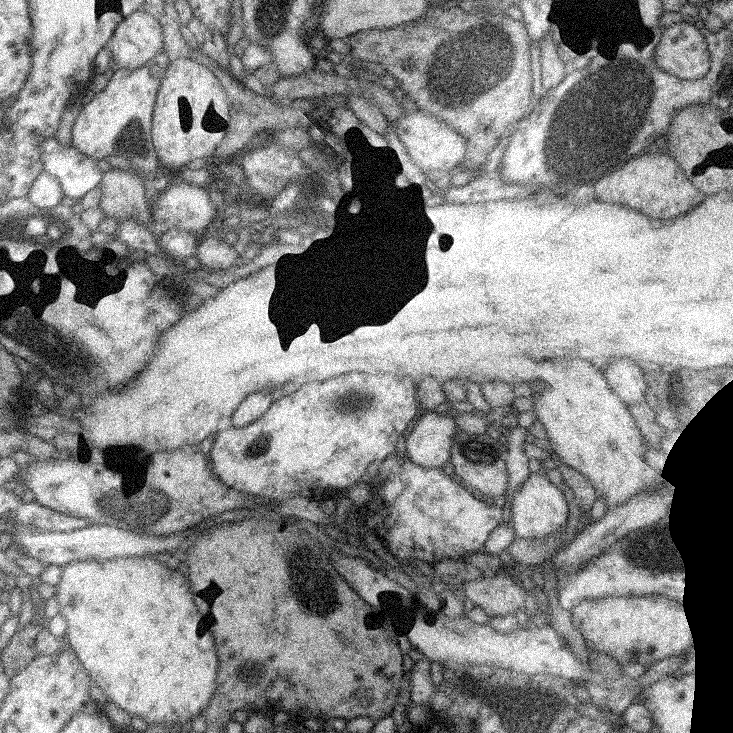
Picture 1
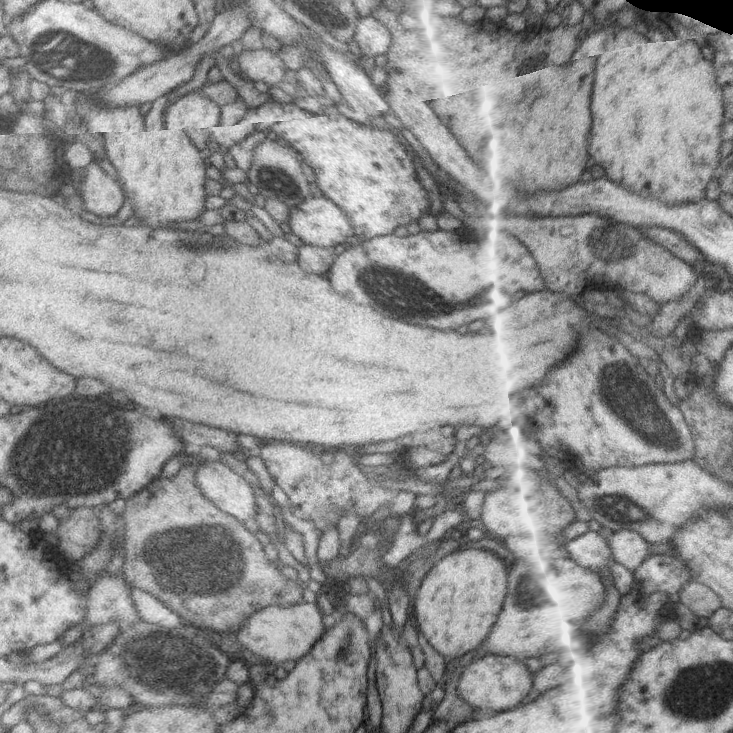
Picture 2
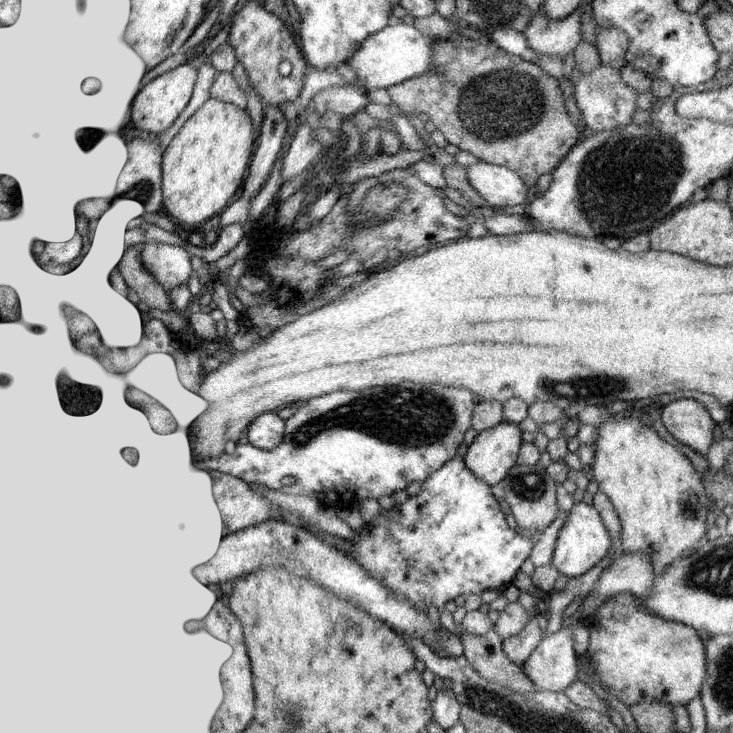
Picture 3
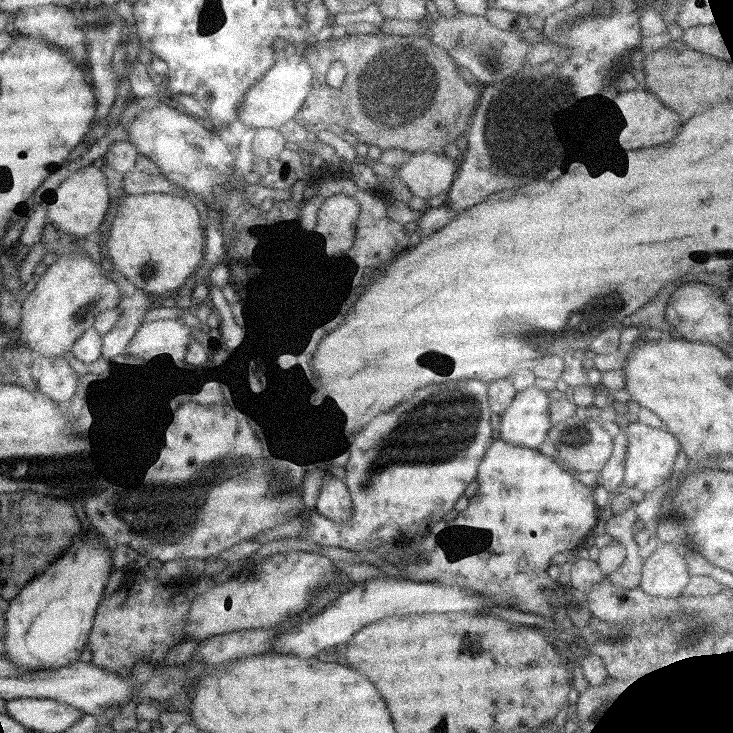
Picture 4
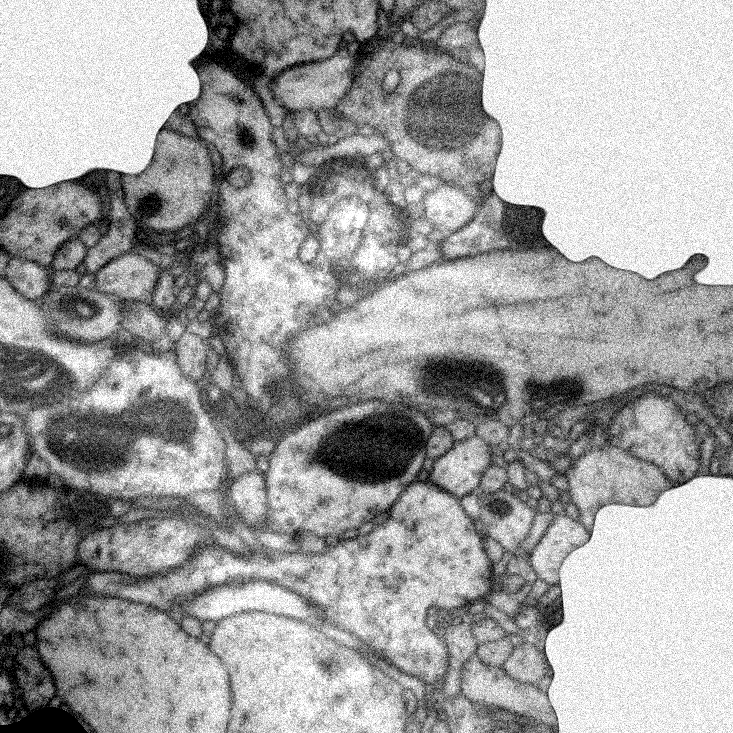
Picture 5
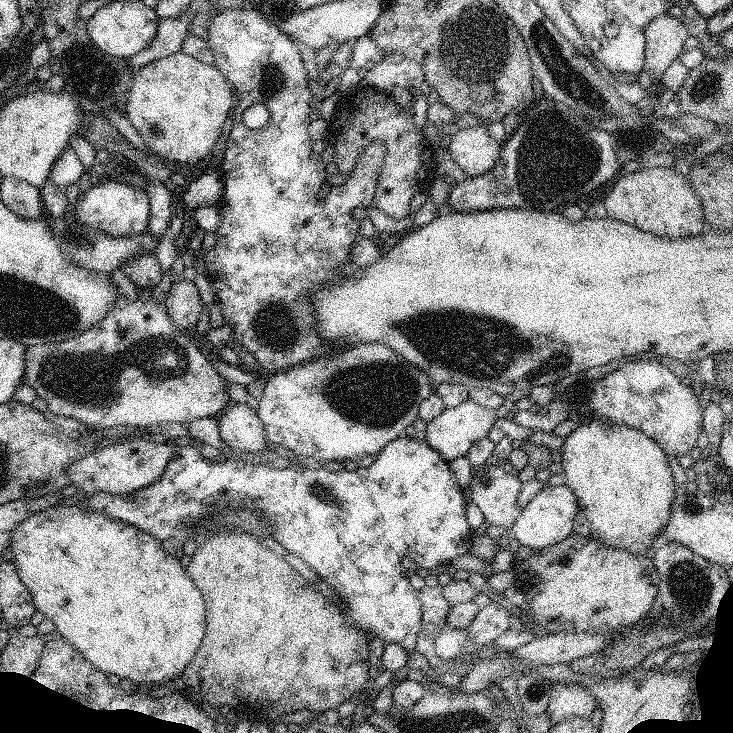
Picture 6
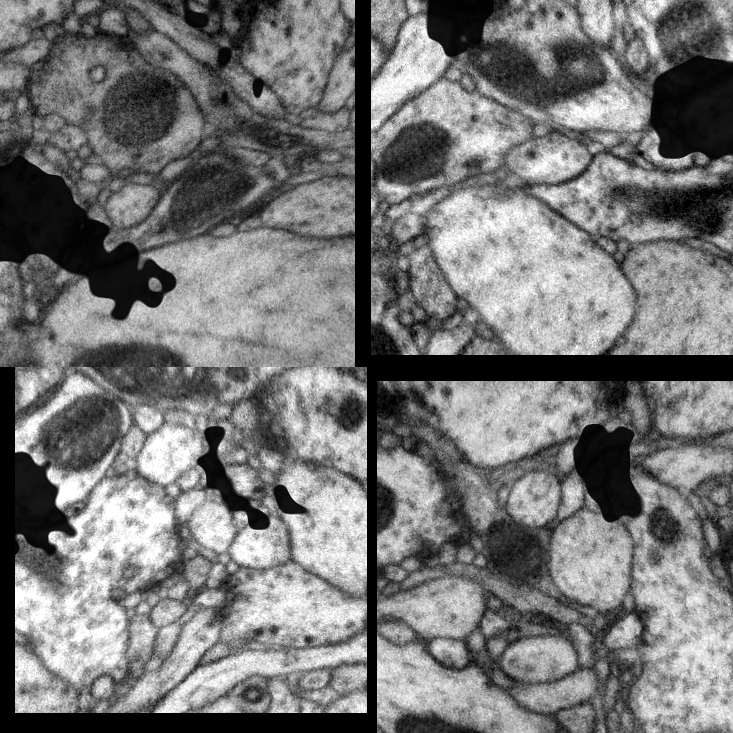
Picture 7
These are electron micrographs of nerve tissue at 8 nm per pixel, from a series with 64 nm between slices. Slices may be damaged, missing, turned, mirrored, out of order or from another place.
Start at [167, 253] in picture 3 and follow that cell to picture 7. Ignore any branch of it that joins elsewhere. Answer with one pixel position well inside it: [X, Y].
[544, 659]

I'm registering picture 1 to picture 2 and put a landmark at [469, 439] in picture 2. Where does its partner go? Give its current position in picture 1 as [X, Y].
[249, 264]

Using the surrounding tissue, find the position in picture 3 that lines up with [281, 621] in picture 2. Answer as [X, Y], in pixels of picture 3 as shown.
[409, 64]

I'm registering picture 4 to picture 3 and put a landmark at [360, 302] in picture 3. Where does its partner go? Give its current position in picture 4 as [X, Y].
[356, 316]

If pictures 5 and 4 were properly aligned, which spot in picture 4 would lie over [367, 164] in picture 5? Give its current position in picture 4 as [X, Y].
[342, 159]

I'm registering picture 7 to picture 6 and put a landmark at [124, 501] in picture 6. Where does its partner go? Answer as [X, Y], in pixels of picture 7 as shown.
[550, 194]

